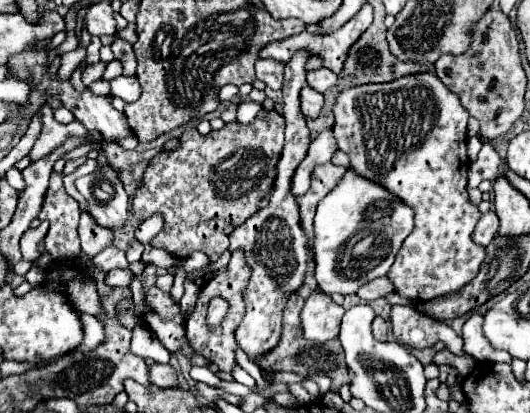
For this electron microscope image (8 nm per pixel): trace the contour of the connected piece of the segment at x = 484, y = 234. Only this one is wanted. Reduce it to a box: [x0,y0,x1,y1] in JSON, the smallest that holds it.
[472,211,498,247]

